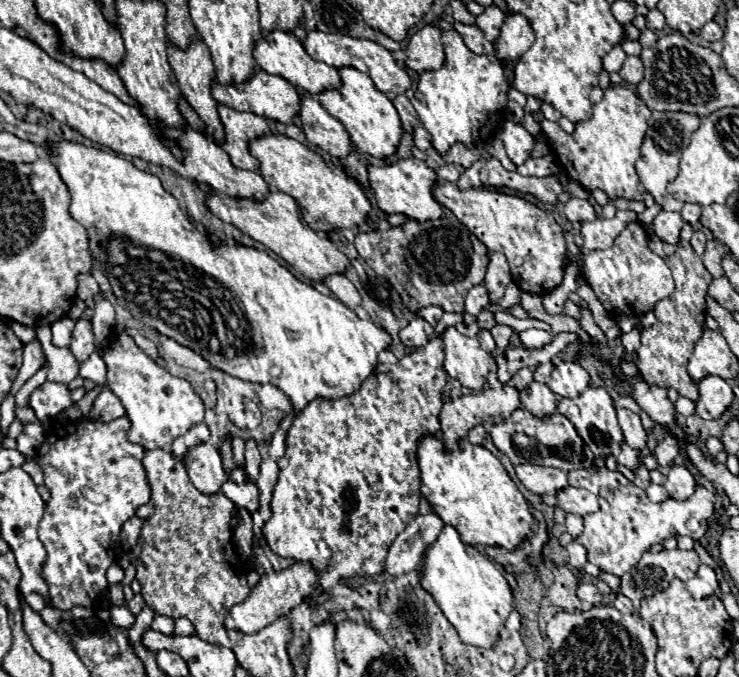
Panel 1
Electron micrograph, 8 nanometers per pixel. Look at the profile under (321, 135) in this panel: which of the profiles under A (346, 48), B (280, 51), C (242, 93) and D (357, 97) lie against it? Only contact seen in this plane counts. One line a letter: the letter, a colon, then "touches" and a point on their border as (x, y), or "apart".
A: apart
B: touches (310, 93)
C: touches (300, 103)
D: touches (337, 120)

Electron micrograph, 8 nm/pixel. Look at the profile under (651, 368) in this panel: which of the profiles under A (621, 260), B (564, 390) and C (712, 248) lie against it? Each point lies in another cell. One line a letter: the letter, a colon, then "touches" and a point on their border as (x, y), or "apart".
A: touches (673, 282)
B: apart
C: touches (705, 267)

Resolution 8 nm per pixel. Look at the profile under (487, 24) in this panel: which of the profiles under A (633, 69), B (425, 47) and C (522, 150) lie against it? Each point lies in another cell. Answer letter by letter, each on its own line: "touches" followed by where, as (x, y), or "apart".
A: apart
B: apart
C: apart

